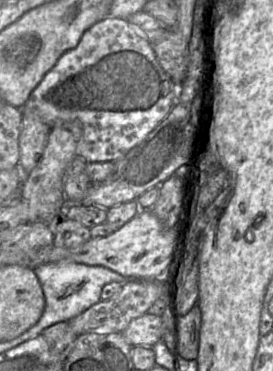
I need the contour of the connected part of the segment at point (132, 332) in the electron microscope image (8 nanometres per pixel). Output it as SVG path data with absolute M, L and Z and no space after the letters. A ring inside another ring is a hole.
M145 313L133 319L122 334L132 346L152 347L162 339L161 316Z

